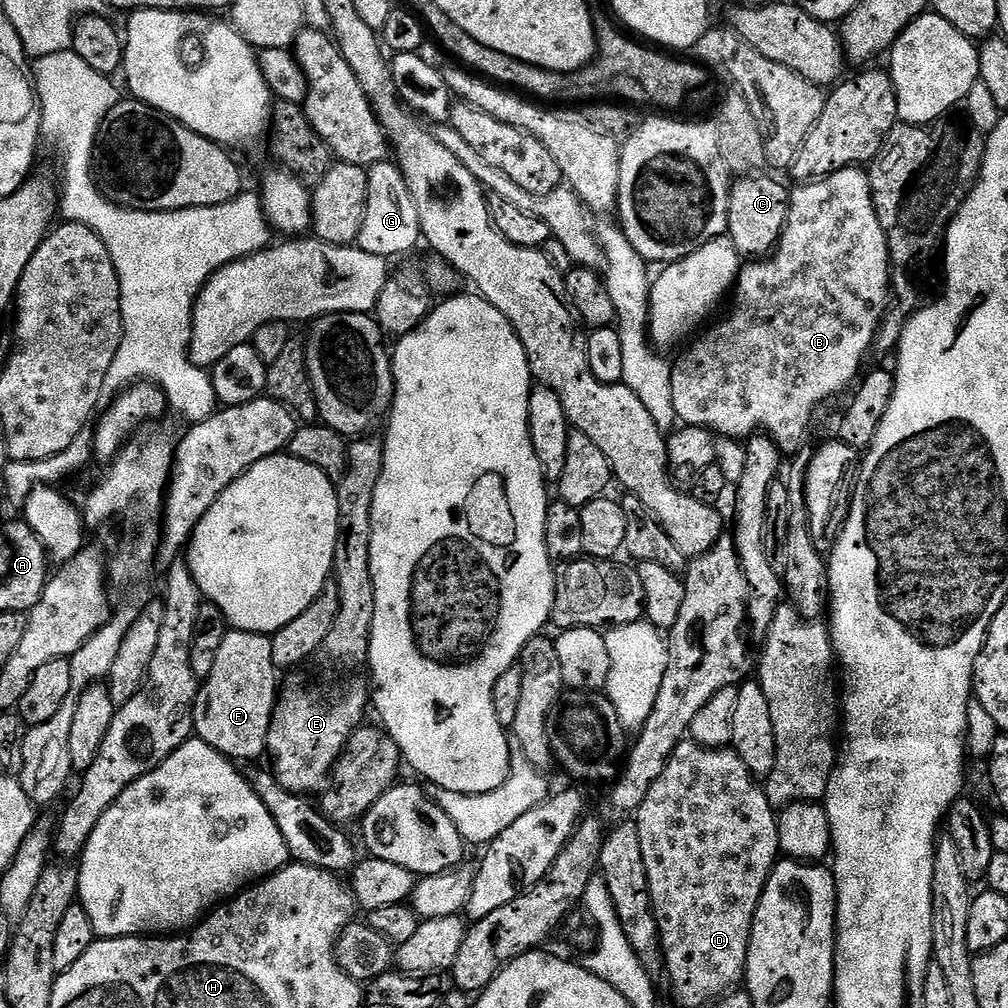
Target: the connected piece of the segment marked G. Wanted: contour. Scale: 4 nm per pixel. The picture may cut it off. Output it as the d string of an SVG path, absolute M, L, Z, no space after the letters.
M381 162L367 169L368 201L364 207L364 221L360 227L358 246L366 254L378 254L385 258L400 256L408 252L417 243L421 243L418 206L406 186L406 178L392 162Z

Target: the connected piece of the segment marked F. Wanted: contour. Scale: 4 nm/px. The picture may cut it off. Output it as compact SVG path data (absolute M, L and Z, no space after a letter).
M229 630L222 638L222 647L218 649L218 658L214 658L214 670L196 689L194 702L195 735L214 750L221 752L233 762L240 760L256 760L265 755L268 747L268 731L272 725L272 715L278 699L278 680L276 684L276 668L272 651L272 636L263 632L237 632Z

